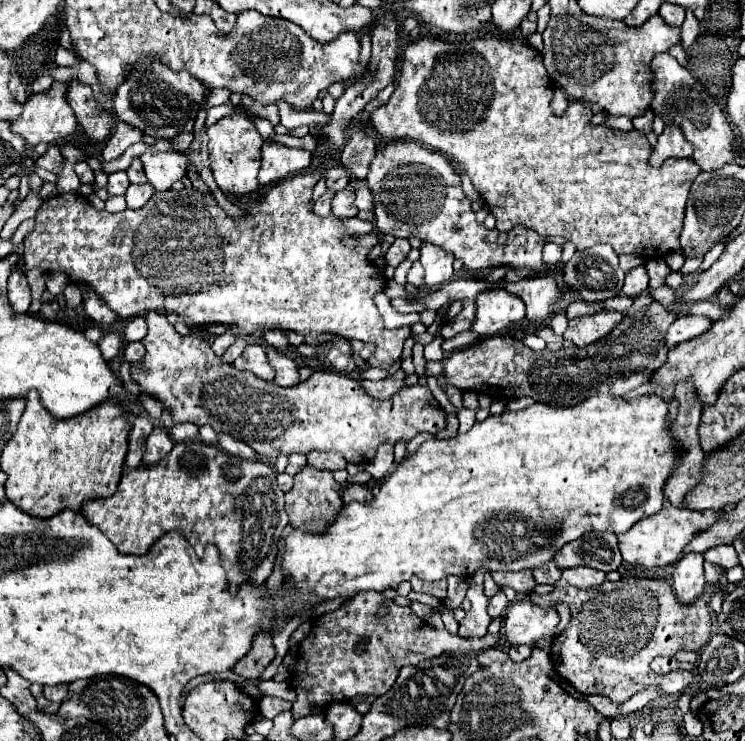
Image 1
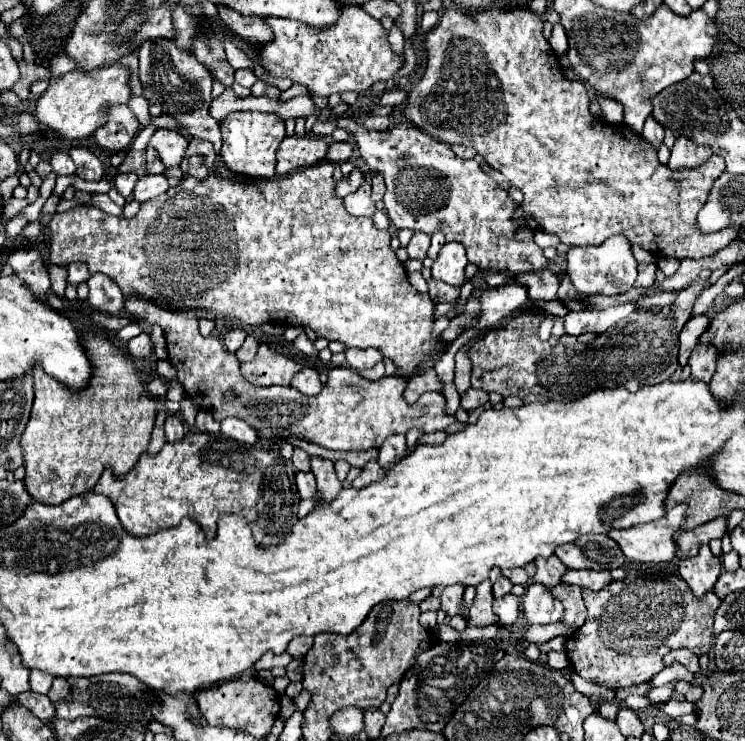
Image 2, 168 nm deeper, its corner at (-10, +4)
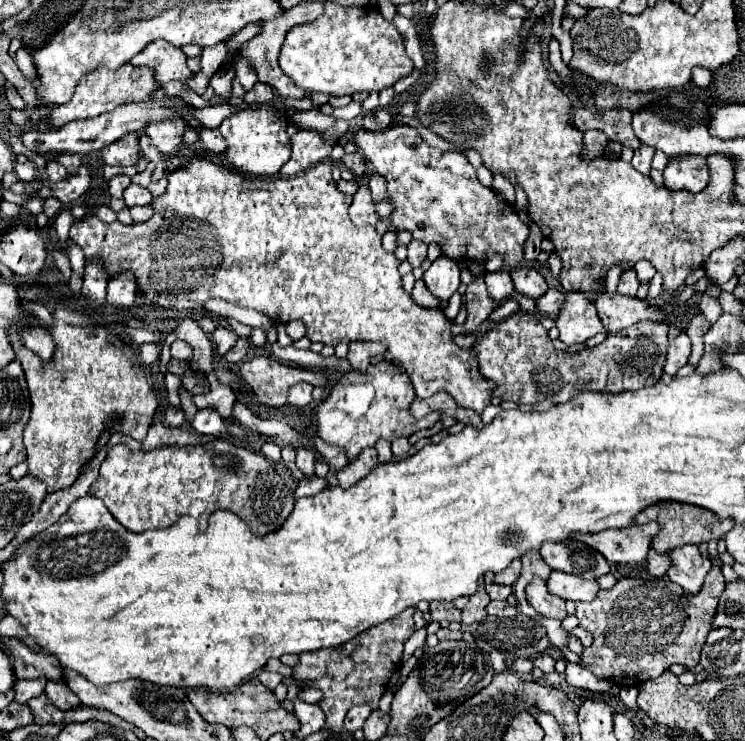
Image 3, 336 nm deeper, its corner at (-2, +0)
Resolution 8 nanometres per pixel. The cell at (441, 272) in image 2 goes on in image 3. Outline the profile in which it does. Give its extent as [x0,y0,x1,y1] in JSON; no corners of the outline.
[424,257,460,299]

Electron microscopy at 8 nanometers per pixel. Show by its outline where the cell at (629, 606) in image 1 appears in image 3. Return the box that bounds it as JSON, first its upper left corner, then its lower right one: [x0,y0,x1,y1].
[576,563,724,687]

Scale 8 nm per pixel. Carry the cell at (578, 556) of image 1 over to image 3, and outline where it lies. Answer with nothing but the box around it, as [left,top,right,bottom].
[540,539,610,579]

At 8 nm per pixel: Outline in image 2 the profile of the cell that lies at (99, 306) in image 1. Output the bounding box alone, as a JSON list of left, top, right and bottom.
[88,275,124,315]

